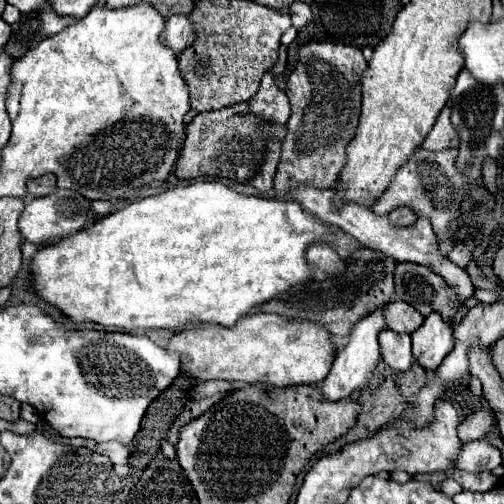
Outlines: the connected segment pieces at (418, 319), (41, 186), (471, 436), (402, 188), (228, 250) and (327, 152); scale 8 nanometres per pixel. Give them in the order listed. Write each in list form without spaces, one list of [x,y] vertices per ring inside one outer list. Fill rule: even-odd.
[[[403,300],[389,302],[385,306],[383,314],[385,314],[387,328],[391,328],[395,332],[405,332],[405,334],[413,334],[425,320],[411,304],[407,304]]]
[[[45,174],[45,176],[39,176],[39,178],[31,178],[27,182],[27,192],[33,196],[33,198],[39,198],[39,196],[47,196],[51,192],[57,190],[55,186],[55,174]]]
[[[479,408],[471,412],[461,424],[459,424],[459,440],[471,442],[485,438],[487,432],[495,426],[495,410],[491,408]]]
[[[419,148],[395,174],[389,188],[371,204],[371,208],[379,214],[387,214],[397,206],[415,208],[417,216],[425,216],[431,220],[435,232],[443,232],[443,228],[457,216],[459,204],[463,202],[465,192],[465,176],[455,170],[457,148],[447,148],[441,152],[427,152]]]
[[[203,180],[195,182],[191,186],[183,188],[173,188],[167,192],[161,192],[157,196],[147,196],[139,202],[133,202],[103,220],[95,222],[95,226],[71,234],[65,240],[59,240],[57,244],[41,248],[31,262],[31,272],[33,272],[33,282],[35,282],[35,292],[49,304],[57,306],[63,310],[75,324],[81,322],[95,322],[101,326],[115,326],[115,328],[177,328],[185,324],[221,324],[221,326],[235,326],[235,322],[243,316],[247,316],[253,308],[271,302],[273,298],[279,298],[279,294],[287,294],[293,286],[305,284],[313,278],[313,268],[309,266],[305,254],[313,244],[331,244],[333,240],[333,230],[331,226],[323,224],[315,214],[303,210],[295,200],[279,200],[279,198],[261,198],[261,196],[247,196],[239,194],[233,188],[215,182],[215,180]]]
[[[309,42],[301,46],[299,62],[287,80],[291,118],[275,174],[279,196],[299,182],[333,186],[339,180],[339,172],[347,162],[345,148],[353,140],[361,116],[361,76],[365,70],[367,62],[359,48],[333,42]]]

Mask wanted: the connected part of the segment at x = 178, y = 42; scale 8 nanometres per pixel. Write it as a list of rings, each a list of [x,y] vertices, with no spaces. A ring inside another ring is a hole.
[[[183,14],[169,16],[167,28],[163,32],[163,42],[175,52],[181,52],[191,42],[195,42],[195,30],[191,24],[191,16],[183,16]]]

